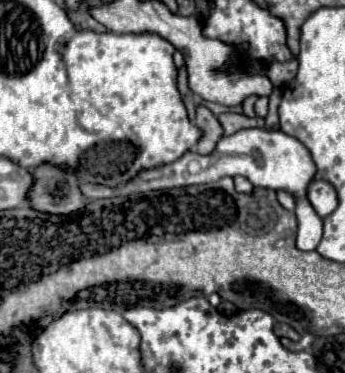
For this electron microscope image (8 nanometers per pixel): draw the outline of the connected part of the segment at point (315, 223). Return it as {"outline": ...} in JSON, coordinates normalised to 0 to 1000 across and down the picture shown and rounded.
{"outline":[[[696,349],[672,365],[649,365],[626,402],[603,418],[580,418],[574,408],[539,408],[528,424],[516,424],[499,440],[446,450],[446,456],[417,456],[406,461],[377,493],[359,504],[313,504],[290,493],[238,493],[232,515],[249,536],[278,536],[278,531],[319,531],[336,520],[383,520],[383,515],[429,515],[452,504],[504,504],[504,499],[551,499],[551,493],[591,493],[591,488],[620,488],[643,472],[713,472],[736,499],[754,504],[783,504],[783,509],[823,509],[841,515],[858,536],[852,574],[864,584],[864,638],[858,660],[870,670],[916,670],[916,660],[933,643],[933,584],[910,568],[899,536],[893,536],[893,499],[910,483],[916,466],[916,440],[899,424],[899,408],[875,381],[858,370],[823,359],[817,349]]]}

